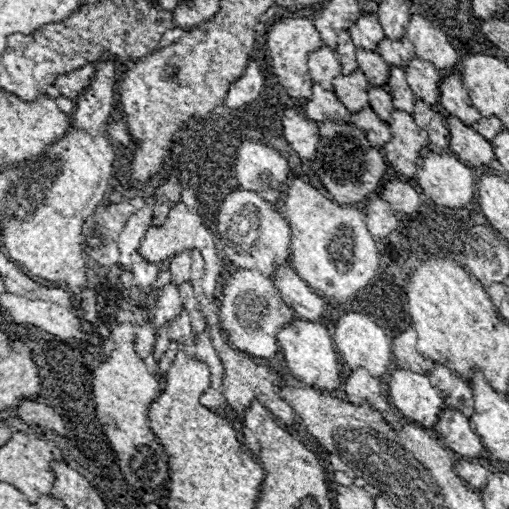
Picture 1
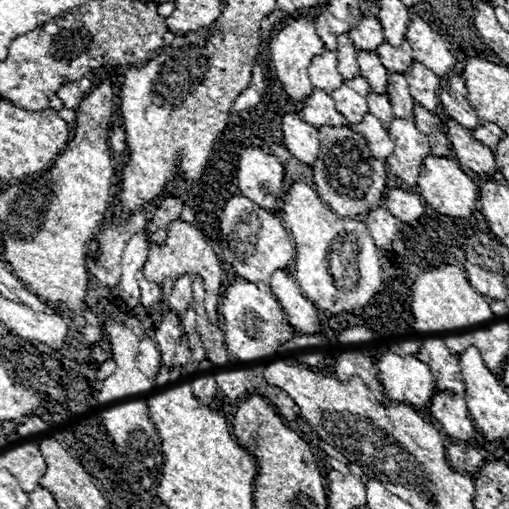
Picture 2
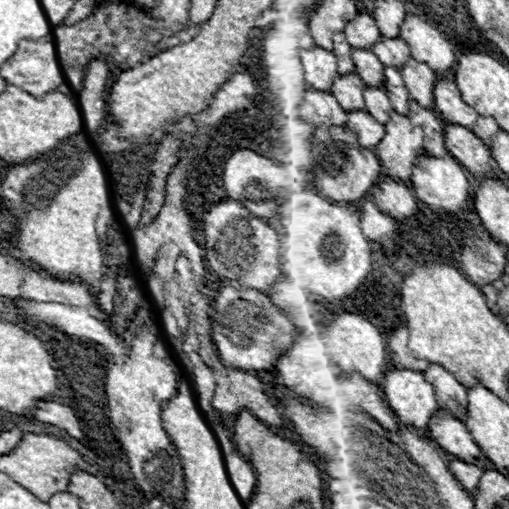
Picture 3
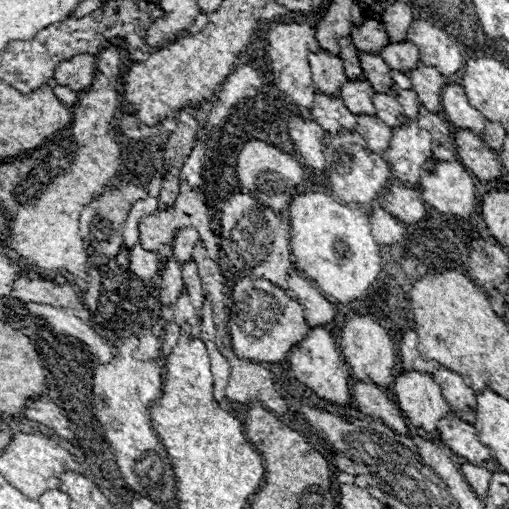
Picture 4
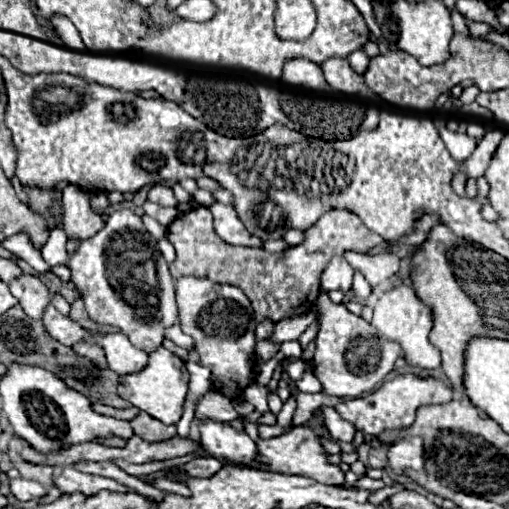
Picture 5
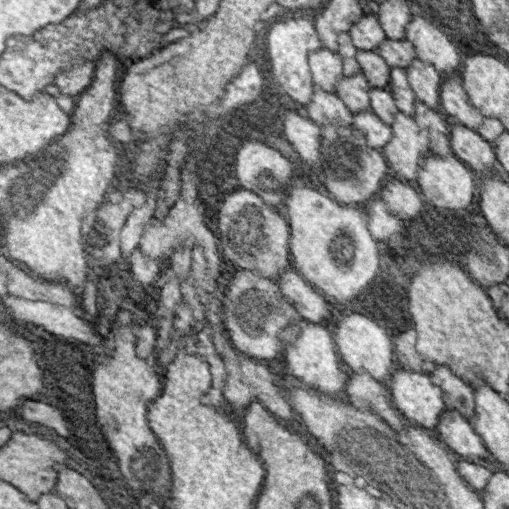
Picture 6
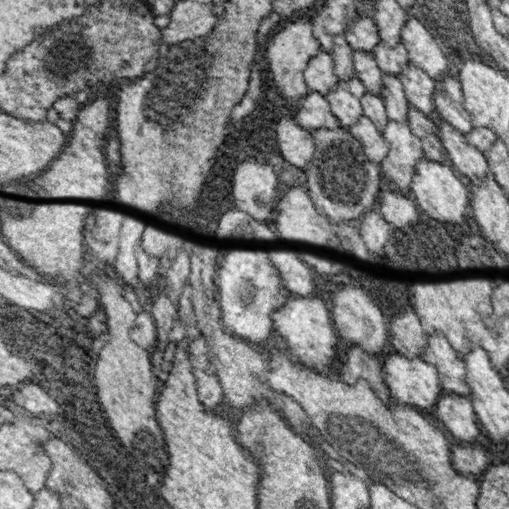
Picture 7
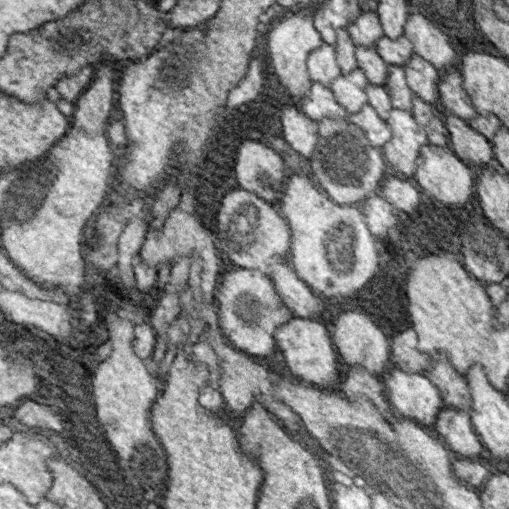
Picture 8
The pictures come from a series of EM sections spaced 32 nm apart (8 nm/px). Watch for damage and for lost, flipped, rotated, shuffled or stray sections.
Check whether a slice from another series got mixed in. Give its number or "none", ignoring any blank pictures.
5

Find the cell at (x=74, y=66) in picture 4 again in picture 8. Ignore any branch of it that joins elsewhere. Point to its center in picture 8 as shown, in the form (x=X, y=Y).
(x=71, y=88)

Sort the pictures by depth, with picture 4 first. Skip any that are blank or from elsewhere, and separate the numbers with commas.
4, 3, 6, 1, 8, 2, 7

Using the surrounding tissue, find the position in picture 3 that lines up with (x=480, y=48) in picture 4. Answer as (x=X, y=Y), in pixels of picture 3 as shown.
(x=473, y=45)

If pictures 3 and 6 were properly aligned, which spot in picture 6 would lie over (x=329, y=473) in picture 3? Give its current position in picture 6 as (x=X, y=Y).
(x=335, y=465)

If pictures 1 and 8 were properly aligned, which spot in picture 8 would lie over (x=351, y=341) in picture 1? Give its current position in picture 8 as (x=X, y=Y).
(x=351, y=341)

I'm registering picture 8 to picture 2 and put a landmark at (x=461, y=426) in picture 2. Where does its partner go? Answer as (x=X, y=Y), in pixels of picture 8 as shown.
(x=466, y=441)

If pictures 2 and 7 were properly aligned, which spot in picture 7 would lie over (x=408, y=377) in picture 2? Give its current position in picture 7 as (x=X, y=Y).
(x=415, y=380)

